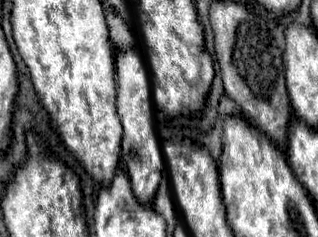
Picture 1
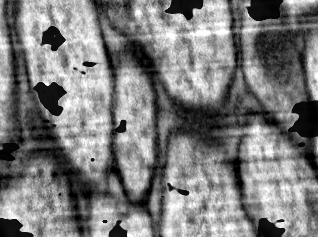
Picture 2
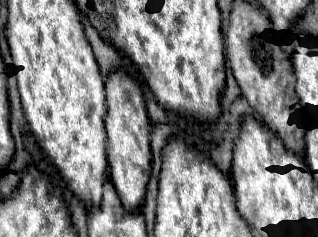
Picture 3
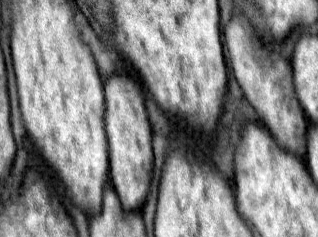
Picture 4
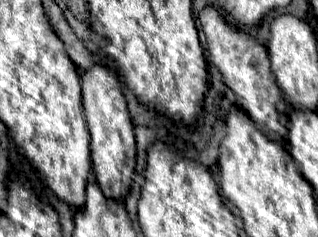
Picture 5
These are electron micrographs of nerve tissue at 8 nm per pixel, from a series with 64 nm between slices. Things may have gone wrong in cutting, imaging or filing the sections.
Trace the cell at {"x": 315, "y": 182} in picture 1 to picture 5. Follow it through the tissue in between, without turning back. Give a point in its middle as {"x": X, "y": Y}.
{"x": 312, "y": 144}

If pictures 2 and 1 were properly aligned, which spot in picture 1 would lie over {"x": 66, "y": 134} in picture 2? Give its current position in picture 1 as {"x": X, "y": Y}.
{"x": 74, "y": 138}

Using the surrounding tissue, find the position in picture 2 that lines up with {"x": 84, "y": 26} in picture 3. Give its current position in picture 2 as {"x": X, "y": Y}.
{"x": 97, "y": 17}

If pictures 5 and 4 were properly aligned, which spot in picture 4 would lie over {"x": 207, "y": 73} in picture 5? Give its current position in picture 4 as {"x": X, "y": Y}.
{"x": 229, "y": 88}

